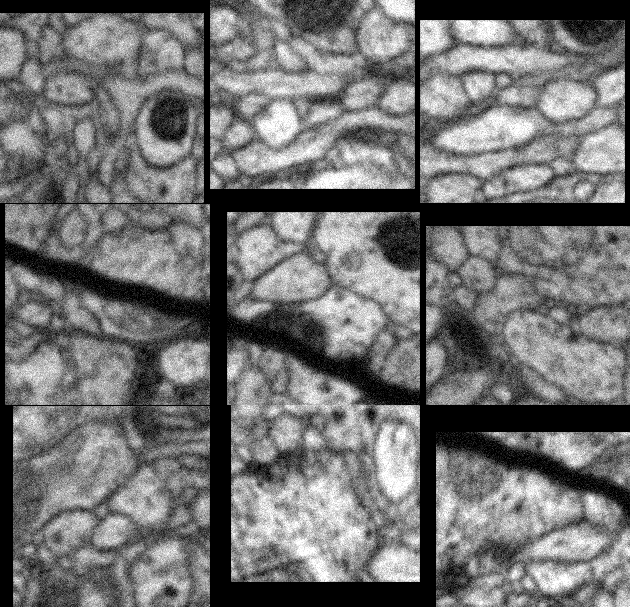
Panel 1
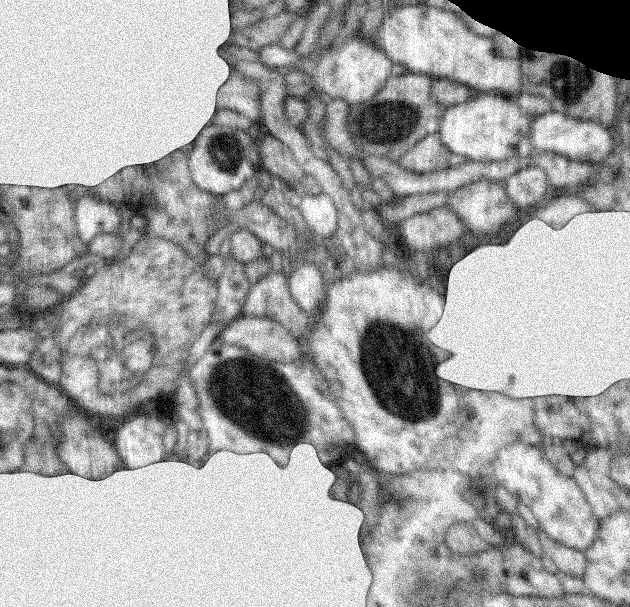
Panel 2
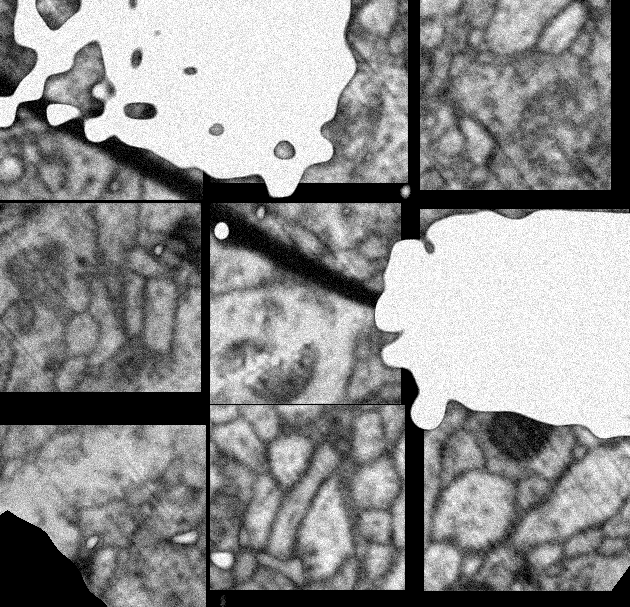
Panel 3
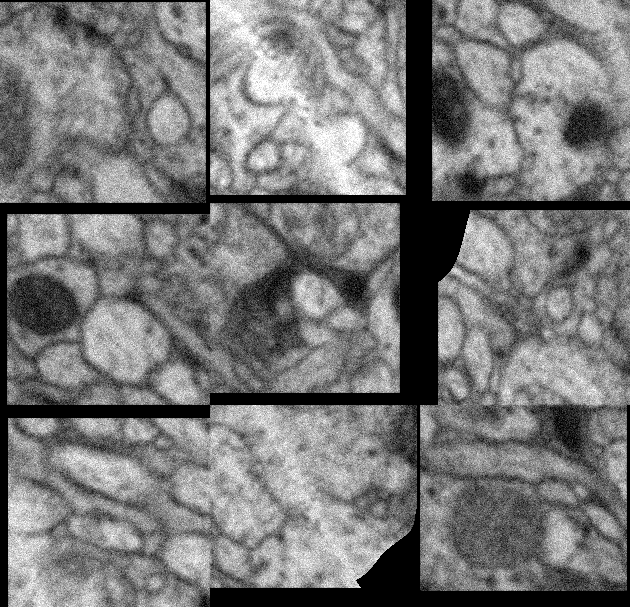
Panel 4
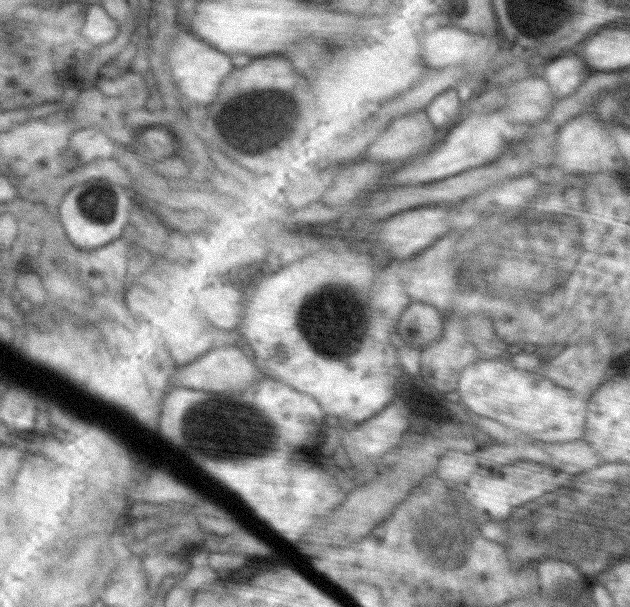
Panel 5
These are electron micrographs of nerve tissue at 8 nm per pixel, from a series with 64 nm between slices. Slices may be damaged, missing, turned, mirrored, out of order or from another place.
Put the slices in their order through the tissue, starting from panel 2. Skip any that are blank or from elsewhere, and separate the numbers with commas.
2, 3, 5, 1, 4

